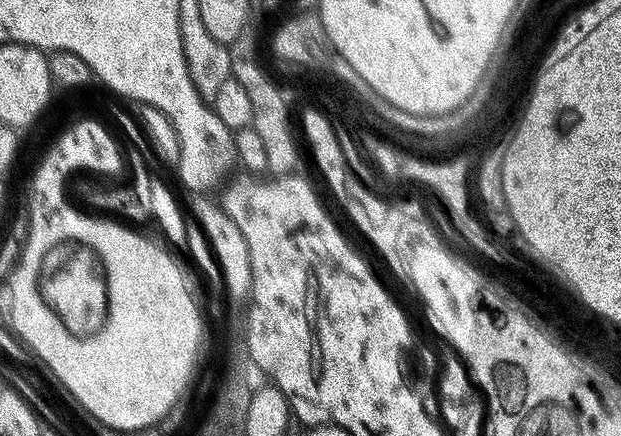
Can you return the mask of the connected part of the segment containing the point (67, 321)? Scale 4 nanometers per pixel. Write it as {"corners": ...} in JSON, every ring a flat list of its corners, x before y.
{"corners":[[48,247,42,253,38,271,34,281,34,289,52,315,62,323,62,331,70,335,70,339,80,341,84,337,98,335,112,315,112,299,110,299,110,279,106,271,106,289,102,293,102,285,98,283,98,251,78,251,78,247]]}

